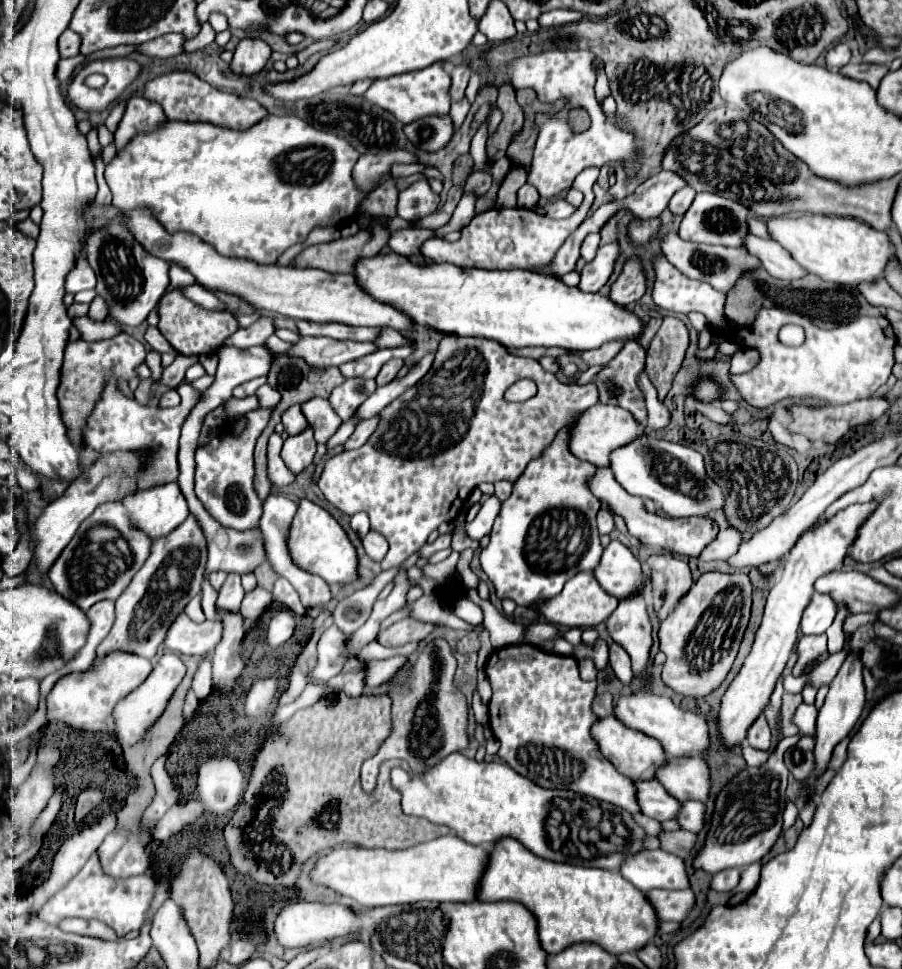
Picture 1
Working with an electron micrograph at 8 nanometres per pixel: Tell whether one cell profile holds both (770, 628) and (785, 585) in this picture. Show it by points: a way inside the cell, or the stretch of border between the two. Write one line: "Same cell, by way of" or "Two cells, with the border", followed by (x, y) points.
Same cell, by way of (784, 610)

